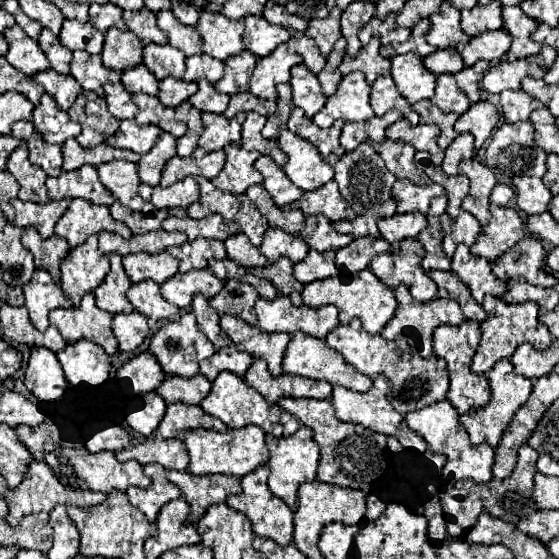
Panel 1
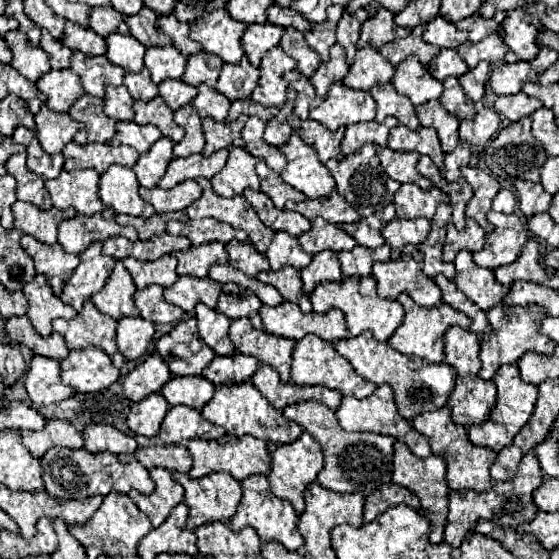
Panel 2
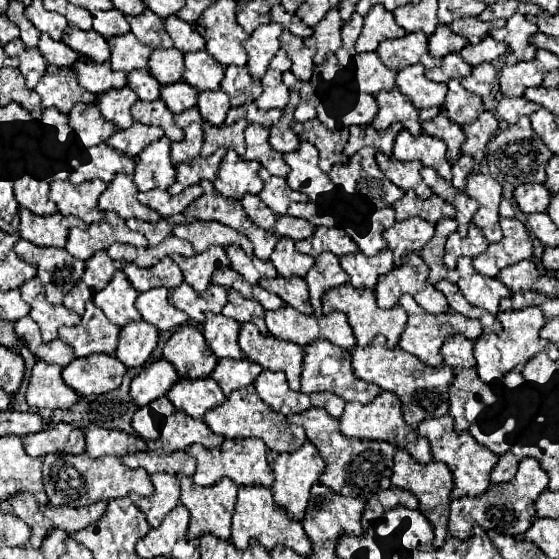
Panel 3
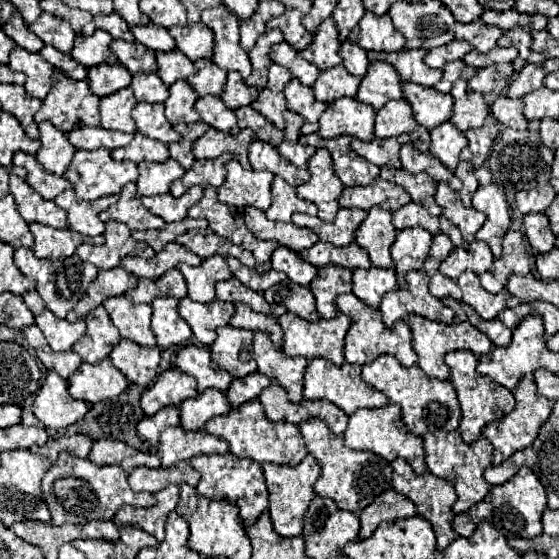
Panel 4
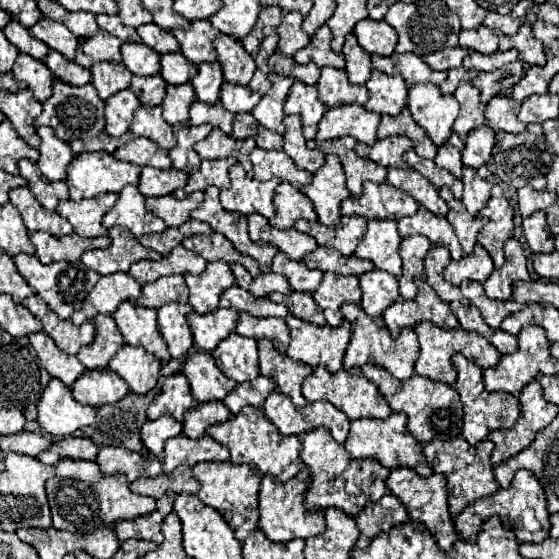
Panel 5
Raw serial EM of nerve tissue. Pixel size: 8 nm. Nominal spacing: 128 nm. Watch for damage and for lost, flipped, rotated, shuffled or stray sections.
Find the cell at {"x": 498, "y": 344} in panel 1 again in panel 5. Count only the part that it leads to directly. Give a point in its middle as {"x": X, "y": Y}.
{"x": 515, "y": 371}

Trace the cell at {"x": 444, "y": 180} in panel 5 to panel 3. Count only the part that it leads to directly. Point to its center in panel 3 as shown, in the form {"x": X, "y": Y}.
{"x": 432, "y": 152}

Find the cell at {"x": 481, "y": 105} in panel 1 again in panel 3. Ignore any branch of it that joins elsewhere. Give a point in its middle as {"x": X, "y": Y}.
{"x": 478, "y": 135}

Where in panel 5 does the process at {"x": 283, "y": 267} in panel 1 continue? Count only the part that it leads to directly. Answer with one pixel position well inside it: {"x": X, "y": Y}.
{"x": 301, "y": 305}

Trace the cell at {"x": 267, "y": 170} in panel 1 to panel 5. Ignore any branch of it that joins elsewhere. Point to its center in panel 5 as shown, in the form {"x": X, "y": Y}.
{"x": 290, "y": 204}

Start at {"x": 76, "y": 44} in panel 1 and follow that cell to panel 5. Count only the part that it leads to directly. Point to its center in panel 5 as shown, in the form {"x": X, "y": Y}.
{"x": 103, "y": 47}

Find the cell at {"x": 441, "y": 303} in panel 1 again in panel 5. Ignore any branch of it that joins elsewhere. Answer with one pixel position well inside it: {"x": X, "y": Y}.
{"x": 437, "y": 346}

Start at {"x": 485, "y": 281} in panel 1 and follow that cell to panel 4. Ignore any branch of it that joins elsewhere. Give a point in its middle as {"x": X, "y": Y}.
{"x": 488, "y": 306}

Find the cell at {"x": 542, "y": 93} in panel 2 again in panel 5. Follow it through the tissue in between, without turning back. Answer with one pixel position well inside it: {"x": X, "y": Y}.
{"x": 539, "y": 108}

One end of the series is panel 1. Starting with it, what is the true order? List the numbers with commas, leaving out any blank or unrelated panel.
1, 2, 3, 4, 5

